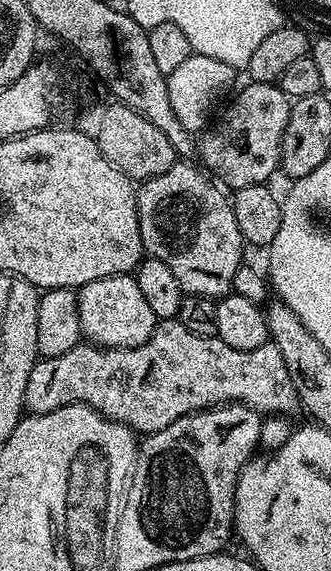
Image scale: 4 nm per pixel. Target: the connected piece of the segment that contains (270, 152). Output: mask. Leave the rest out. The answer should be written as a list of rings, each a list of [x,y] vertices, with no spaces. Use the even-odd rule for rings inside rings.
[[[248,81],[245,84],[240,92],[237,90],[231,96],[232,104],[224,112],[219,112],[220,120],[218,115],[198,139],[199,162],[228,189],[267,184],[268,178],[277,174],[282,137],[286,133],[286,121],[292,108],[288,95],[282,93],[276,83]]]

